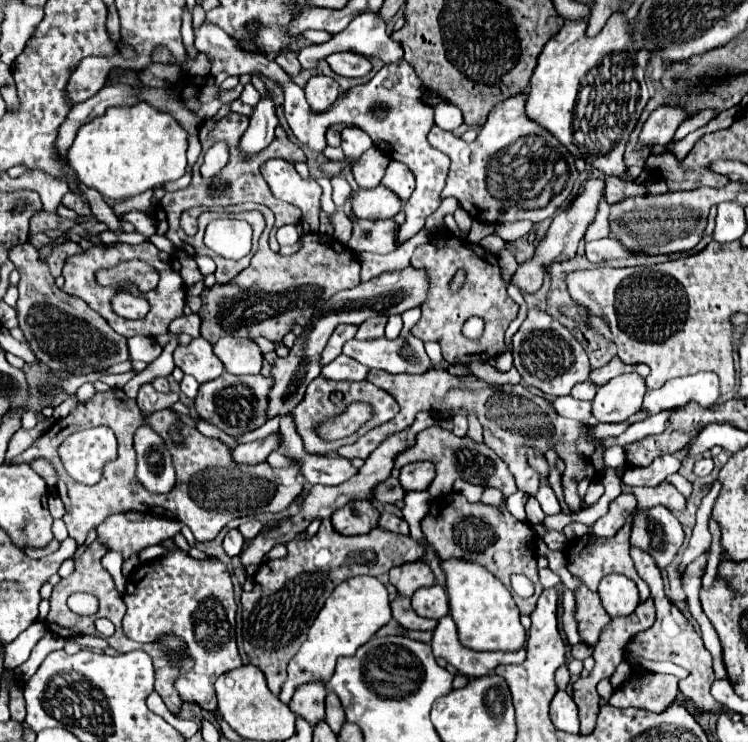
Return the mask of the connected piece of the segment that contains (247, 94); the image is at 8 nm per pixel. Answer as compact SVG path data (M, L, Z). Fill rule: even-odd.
M246 84L246 86L244 86L244 92L242 92L242 96L240 96L240 100L242 100L244 104L256 106L256 104L258 104L258 98L260 98L258 90L256 90L252 84Z

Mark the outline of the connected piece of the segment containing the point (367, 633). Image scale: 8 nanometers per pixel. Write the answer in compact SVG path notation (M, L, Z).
M358 576L342 582L342 586L336 586L324 608L318 612L318 618L310 626L306 642L288 662L288 678L280 690L280 700L288 704L294 696L294 690L302 684L326 684L334 674L336 660L340 656L354 656L362 644L366 644L384 624L390 622L390 618L388 590L378 578Z

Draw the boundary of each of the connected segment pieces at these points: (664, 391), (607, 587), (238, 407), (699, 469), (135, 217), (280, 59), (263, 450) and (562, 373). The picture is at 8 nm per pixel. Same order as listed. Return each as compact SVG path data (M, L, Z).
M702 372L698 374L692 374L692 376L682 376L682 378L674 378L670 382L666 382L662 388L656 388L656 390L648 390L646 396L644 396L644 404L642 404L642 410L648 414L648 416L654 416L662 410L672 410L672 408L678 408L678 406L684 406L684 402L702 402L702 406L710 406L710 404L716 404L720 398L720 392L718 392L718 376L716 374L706 374L702 376Z
M608 574L606 578L602 578L602 582L598 586L598 594L600 594L602 606L606 608L606 612L612 618L628 616L638 606L638 588L626 576Z
M220 374L216 380L200 384L196 396L196 410L202 420L214 424L230 436L242 436L250 430L260 428L266 422L266 394L270 390L270 378L264 376L234 376Z
M700 458L700 460L696 460L696 464L694 464L694 474L696 474L696 476L708 476L708 474L712 472L712 468L714 468L712 458Z
M130 212L130 214L124 214L120 220L126 220L126 222L132 222L138 232L142 234L156 234L156 226L154 226L154 220L142 212Z
M282 50L280 54L276 54L274 62L278 66L282 66L282 70L286 74L290 74L290 76L296 76L300 72L300 68L302 68L300 62L298 62L298 58L296 58L296 52L292 52L292 50Z
M272 432L264 440L256 440L250 444L238 444L236 450L232 450L236 462L246 462L246 464L258 464L264 462L270 452L274 452L280 446L280 432Z
M538 308L528 310L526 320L522 322L520 330L512 336L512 340L514 340L514 348L512 348L514 368L520 372L526 384L542 390L544 394L566 396L578 382L588 380L590 364L580 342L544 310Z

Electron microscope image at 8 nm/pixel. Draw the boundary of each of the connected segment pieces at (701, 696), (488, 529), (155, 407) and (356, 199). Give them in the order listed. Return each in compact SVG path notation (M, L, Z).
M630 548L630 556L636 564L636 570L640 574L642 580L648 582L654 604L656 604L656 622L652 628L648 628L646 632L638 632L626 646L626 658L632 656L642 656L646 660L670 660L678 666L684 666L690 670L690 676L686 680L680 680L680 692L682 696L692 702L700 712L714 712L714 710L722 710L718 706L718 702L712 698L710 694L710 686L714 682L714 670L712 670L712 656L710 652L704 648L704 642L700 638L700 634L694 630L692 622L666 598L664 594L664 586L662 586L662 576L660 576L660 568L656 566L654 558L640 550L640 548Z
M450 492L446 496L440 496L432 500L428 516L422 520L422 532L430 546L438 552L442 560L446 558L464 558L470 562L478 562L480 566L486 566L486 570L494 572L500 582L510 588L510 576L512 574L524 574L536 584L536 592L532 598L520 598L514 594L516 606L520 608L520 614L532 614L536 608L536 600L542 592L542 586L538 582L538 566L536 566L536 550L530 550L530 544L536 542L536 532L530 522L516 520L508 508L506 498L500 506L486 506L486 504L470 504L462 494Z
M144 384L138 392L138 408L142 410L144 418L158 412L158 410L164 410L164 408L170 408L174 402L178 402L178 394L160 394L152 388L152 384Z
M376 186L368 190L356 190L352 196L352 212L358 218L366 220L378 220L378 218L392 218L400 212L402 202L398 202L398 196L390 192L386 186Z

